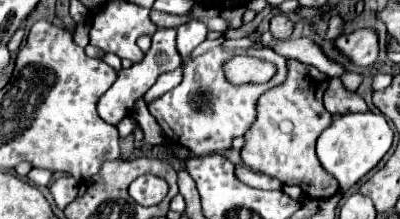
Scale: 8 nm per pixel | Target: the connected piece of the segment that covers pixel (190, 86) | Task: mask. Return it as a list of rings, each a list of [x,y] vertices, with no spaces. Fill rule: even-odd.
[[[253,44],[249,48],[235,48],[227,50],[223,46],[217,46],[197,58],[191,58],[183,64],[183,80],[173,90],[165,92],[161,98],[149,104],[149,112],[163,128],[165,138],[187,146],[195,156],[207,156],[207,154],[223,154],[231,148],[233,138],[243,136],[251,124],[257,118],[257,100],[267,90],[279,86],[287,78],[287,60],[285,56],[277,54],[273,48],[267,48],[263,44]],[[233,54],[253,54],[267,60],[273,60],[277,64],[277,76],[269,84],[245,84],[245,86],[233,86],[225,80],[221,72],[221,60],[229,60]]]

